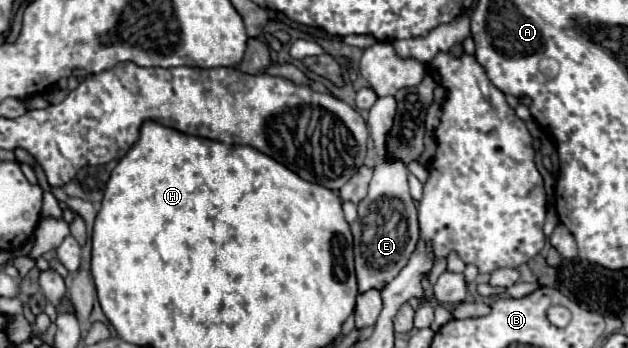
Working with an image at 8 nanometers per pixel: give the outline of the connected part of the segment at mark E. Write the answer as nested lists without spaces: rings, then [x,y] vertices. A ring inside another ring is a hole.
[[[379,97],[377,103],[369,109],[369,131],[377,149],[377,165],[373,167],[373,179],[369,183],[367,203],[359,203],[359,215],[351,223],[353,239],[355,239],[355,273],[359,283],[359,293],[377,287],[383,291],[389,285],[389,279],[395,279],[409,261],[409,255],[417,249],[419,243],[419,221],[417,207],[409,195],[407,187],[407,167],[405,163],[389,163],[385,159],[385,135],[389,135],[389,127],[393,127],[395,117],[395,99]]]

